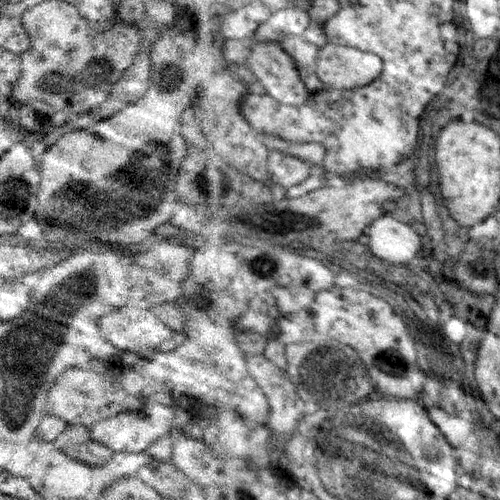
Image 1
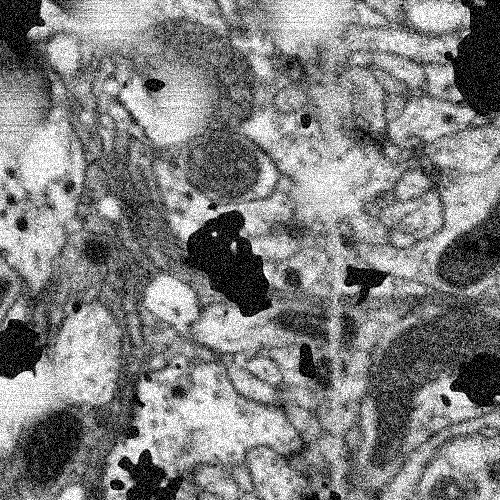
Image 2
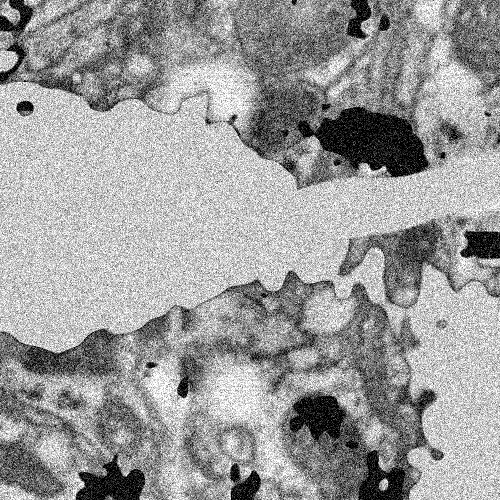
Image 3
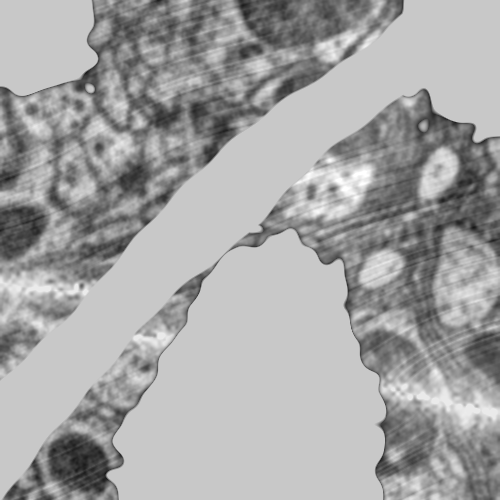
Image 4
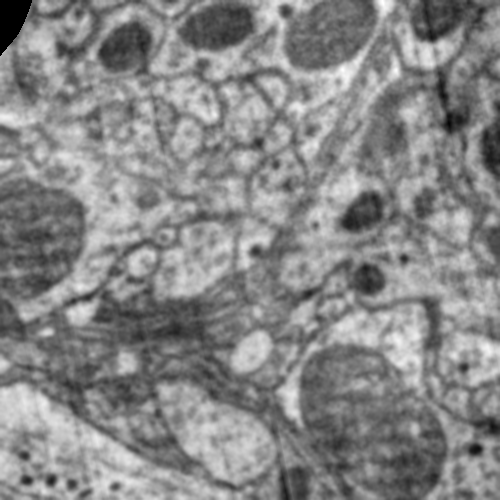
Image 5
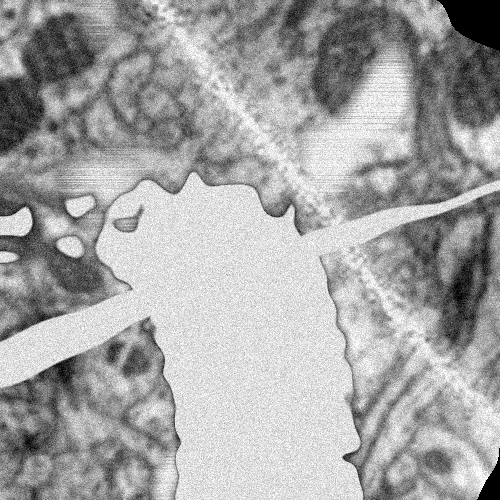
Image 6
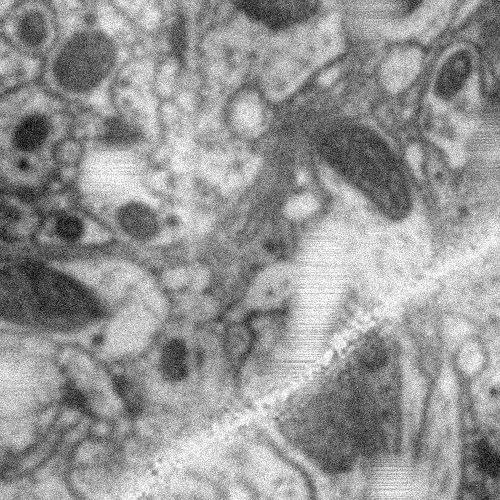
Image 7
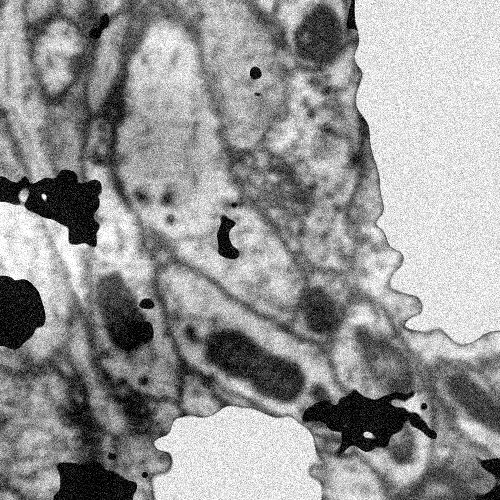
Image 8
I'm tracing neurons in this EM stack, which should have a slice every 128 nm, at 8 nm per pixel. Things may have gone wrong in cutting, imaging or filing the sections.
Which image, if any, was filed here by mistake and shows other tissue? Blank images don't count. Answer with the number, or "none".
8

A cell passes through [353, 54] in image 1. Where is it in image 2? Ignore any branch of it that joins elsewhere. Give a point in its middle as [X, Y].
[215, 479]

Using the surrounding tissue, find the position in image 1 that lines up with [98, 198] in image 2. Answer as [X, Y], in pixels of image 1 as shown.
[456, 336]

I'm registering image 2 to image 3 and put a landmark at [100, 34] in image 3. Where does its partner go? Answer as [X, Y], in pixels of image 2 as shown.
[401, 77]

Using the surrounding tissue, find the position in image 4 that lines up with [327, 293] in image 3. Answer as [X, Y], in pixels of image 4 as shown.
[389, 245]

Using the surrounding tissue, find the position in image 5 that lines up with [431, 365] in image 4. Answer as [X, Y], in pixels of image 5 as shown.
[320, 447]

